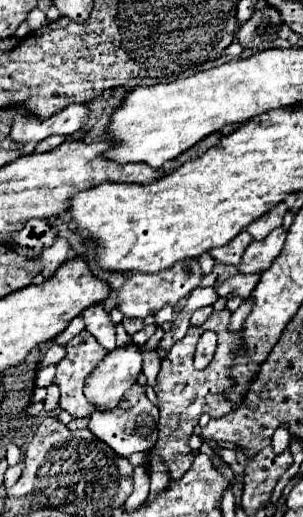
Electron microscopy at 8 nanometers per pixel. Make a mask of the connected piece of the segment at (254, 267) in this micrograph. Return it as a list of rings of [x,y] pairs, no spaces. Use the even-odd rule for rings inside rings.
[[[279,227],[271,231],[263,241],[253,241],[241,257],[241,273],[263,273],[271,267],[275,257],[281,253],[285,243],[285,231]]]

